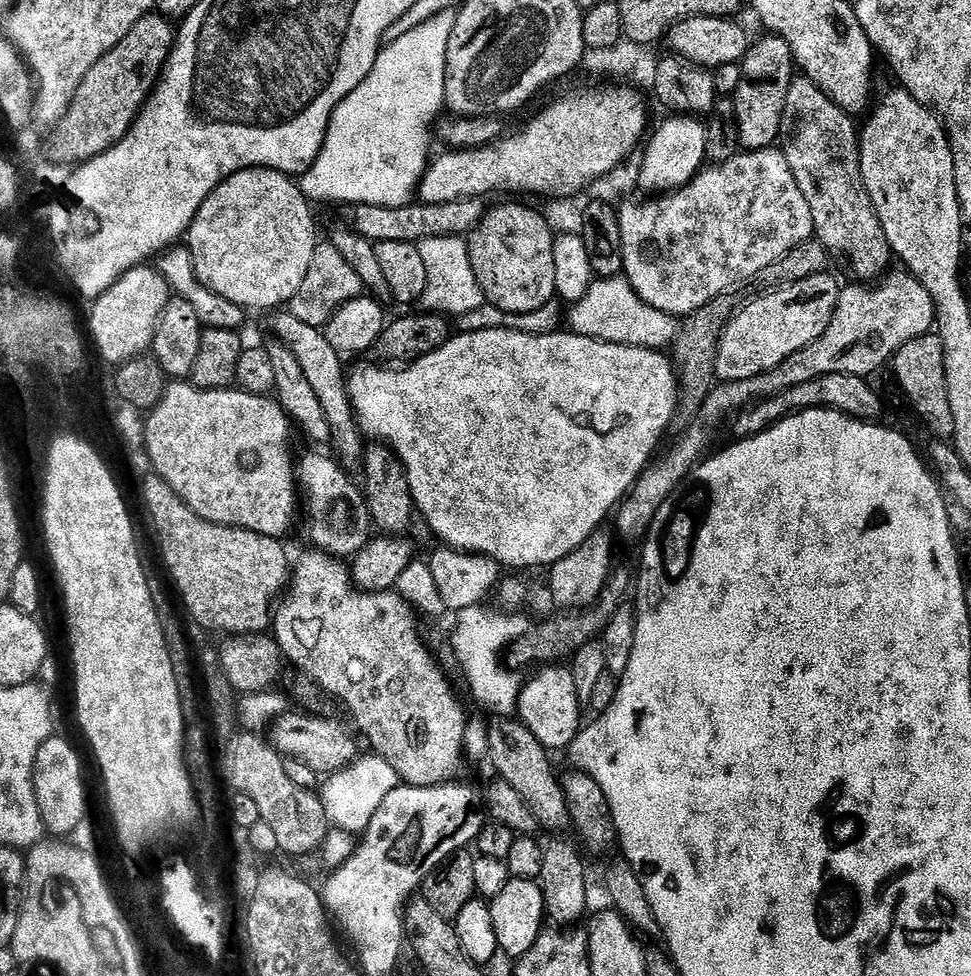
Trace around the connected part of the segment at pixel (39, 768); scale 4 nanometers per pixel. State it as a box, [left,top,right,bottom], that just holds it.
[33,734,88,838]

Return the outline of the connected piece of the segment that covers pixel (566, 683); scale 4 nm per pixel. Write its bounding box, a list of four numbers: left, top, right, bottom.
[518,666,582,750]

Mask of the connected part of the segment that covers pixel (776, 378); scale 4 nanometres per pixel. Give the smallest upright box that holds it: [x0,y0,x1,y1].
[699,271,936,416]

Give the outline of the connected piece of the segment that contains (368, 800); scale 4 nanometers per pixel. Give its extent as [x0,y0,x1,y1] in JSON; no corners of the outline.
[318,752,401,834]

